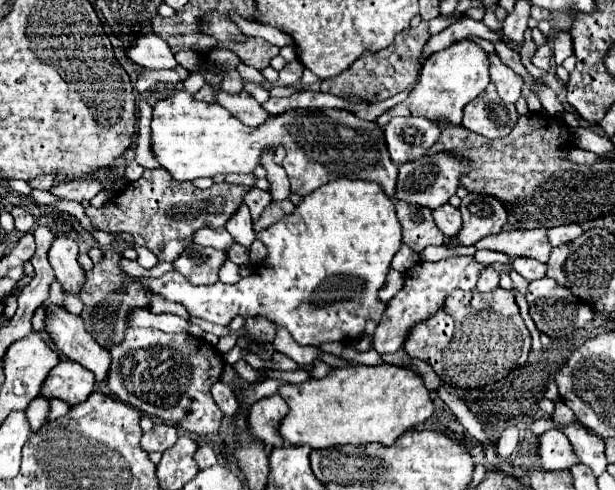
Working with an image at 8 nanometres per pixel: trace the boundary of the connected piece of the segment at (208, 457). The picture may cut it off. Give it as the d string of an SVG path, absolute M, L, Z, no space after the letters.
M205 445L205 447L199 447L199 449L197 449L197 453L195 453L195 463L197 463L197 469L203 471L203 469L215 465L215 463L217 463L217 457L215 457L213 449Z

